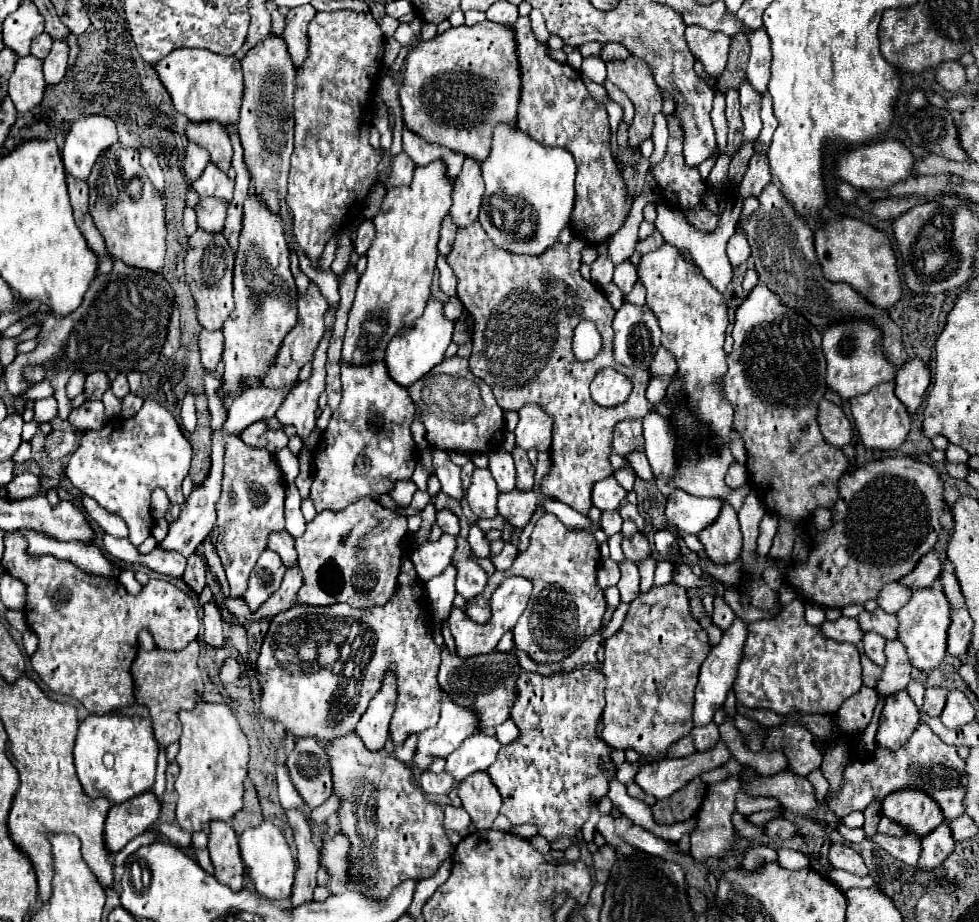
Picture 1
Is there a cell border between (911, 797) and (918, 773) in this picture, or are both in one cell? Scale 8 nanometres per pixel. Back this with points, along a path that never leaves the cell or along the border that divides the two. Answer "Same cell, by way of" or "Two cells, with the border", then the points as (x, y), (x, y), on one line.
Two cells, with the border (882, 801), (889, 794), (895, 792), (895, 790), (910, 787), (918, 788), (937, 801), (946, 819)

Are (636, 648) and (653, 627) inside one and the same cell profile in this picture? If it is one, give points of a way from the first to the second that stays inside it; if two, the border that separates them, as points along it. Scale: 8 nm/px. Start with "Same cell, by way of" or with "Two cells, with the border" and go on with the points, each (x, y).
Same cell, by way of (650, 644)

